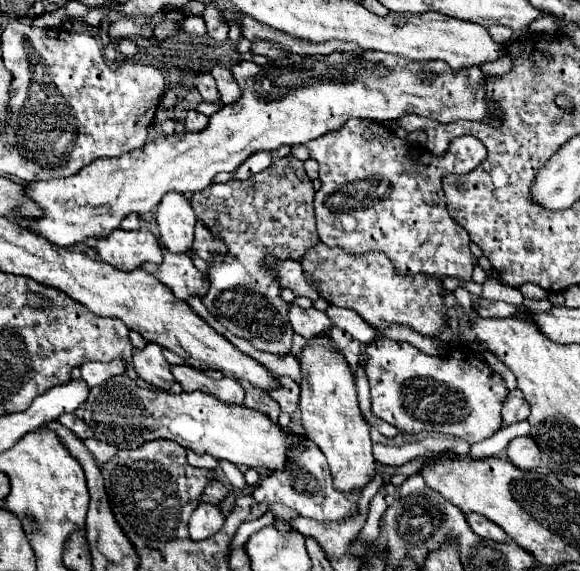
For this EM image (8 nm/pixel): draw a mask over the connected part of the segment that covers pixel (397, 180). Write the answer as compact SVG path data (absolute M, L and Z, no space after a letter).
M353 118L347 120L339 130L327 132L325 136L309 140L307 144L293 146L291 154L299 156L299 160L313 158L319 162L319 180L323 186L315 194L315 216L317 232L323 244L343 248L349 254L383 252L401 274L433 274L439 280L443 276L457 276L461 280L471 280L477 258L469 250L469 234L447 212L441 178L445 174L467 174L481 164L487 152L477 138L461 136L451 142L443 156L437 158L423 146L411 146L393 130L377 122Z

